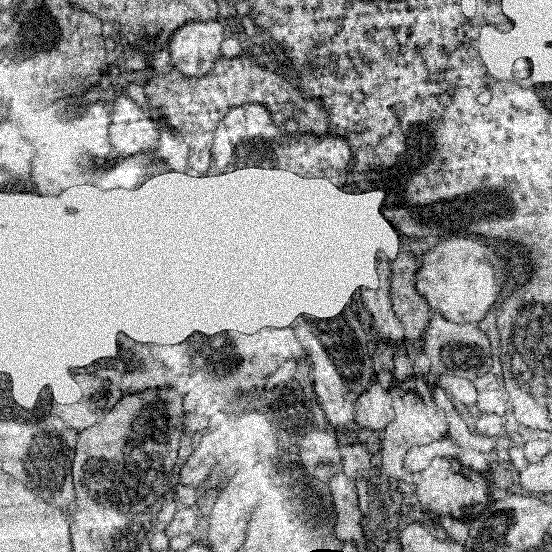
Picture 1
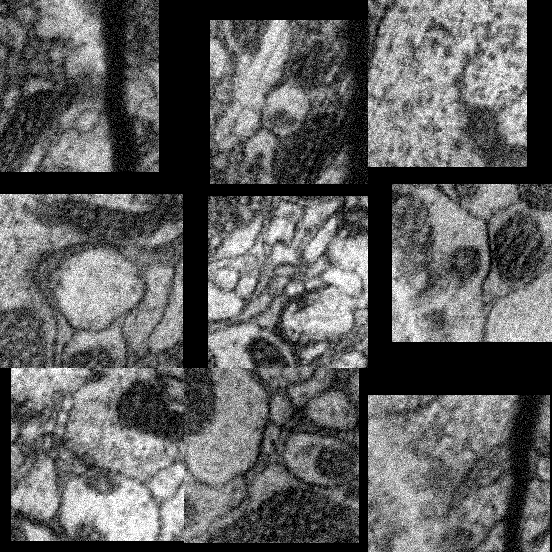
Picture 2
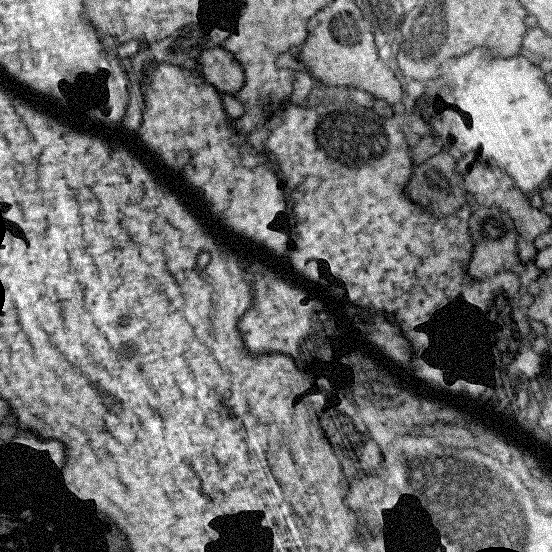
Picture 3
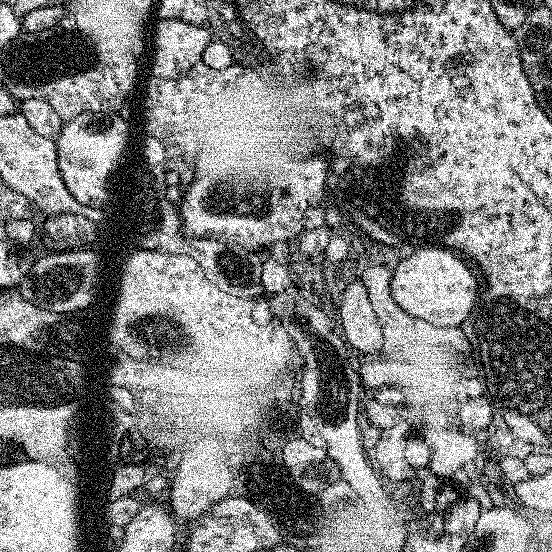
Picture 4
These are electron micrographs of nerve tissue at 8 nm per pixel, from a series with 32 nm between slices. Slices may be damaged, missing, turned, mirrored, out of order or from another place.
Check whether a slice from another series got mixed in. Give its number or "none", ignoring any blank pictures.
3

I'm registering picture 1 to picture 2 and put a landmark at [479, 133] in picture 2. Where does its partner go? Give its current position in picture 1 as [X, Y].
[421, 150]

